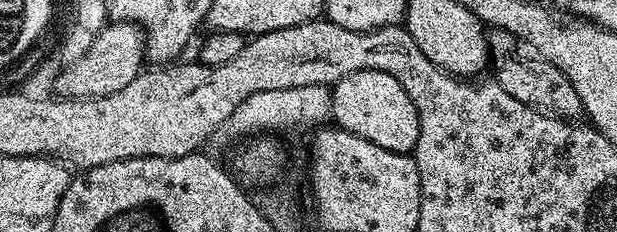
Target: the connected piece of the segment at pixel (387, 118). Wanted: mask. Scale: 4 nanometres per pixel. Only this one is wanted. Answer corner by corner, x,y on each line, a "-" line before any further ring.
359,69
337,81
330,92
330,117
339,128
362,139
370,139
370,143
378,143
378,147
386,147
386,151
411,154
415,150
420,130
418,111
394,75
386,75
386,71

